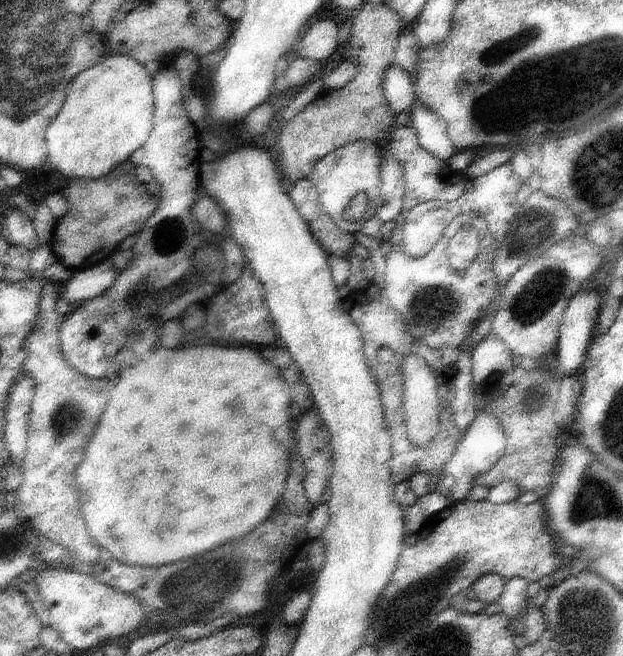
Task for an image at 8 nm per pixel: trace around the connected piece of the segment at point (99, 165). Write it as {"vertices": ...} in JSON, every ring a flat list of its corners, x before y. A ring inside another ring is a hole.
{"vertices":[[105,54,99,64,73,78,59,114,45,132,47,162,69,180,103,178,147,142,153,114,153,76,147,68,131,56]]}

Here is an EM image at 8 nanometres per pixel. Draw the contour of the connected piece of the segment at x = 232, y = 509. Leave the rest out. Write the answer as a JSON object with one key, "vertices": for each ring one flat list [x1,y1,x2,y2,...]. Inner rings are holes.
{"vertices":[[207,344,207,346,187,346,187,348,183,348,183,346,177,346,177,348,173,348,173,350,169,350,169,348,157,348,149,358,145,358,145,360,141,360,141,362,137,362,135,366,131,366,131,368,127,368,127,366,123,366,123,368,119,368,115,374,119,376,117,378,117,384,111,388,111,392,109,392,109,400,107,400,107,404,105,404,105,410,103,410,103,414,101,414,101,418,99,418,99,424,97,424,97,428,95,428,95,432,93,432,93,438,89,440,89,444,87,444,87,448,85,448,85,458,83,458,83,462,79,464,79,468,75,470,75,480,77,480,77,484,79,484,79,500,81,500,81,514,83,514,83,518,85,518,85,524,87,524,87,530,89,530,89,534,93,536,93,540,97,542,97,546,101,546,101,550,107,550,107,552,111,552,111,556,115,558,115,560,119,560,121,564,129,564,129,566,145,566,145,568,159,568,159,566,165,566,165,564,175,564,175,562,179,562,179,560,185,560,185,558,189,558,189,556,197,556,197,554,209,554,213,548,219,548,221,544,225,544,225,542,229,542,229,540,241,540,245,534,249,534,253,528,257,528,257,526,261,526,265,520,267,520,267,516,273,512,273,508,275,508,275,504,279,504,279,500,283,498,283,492,285,492,285,486,287,486,287,476,289,476,289,464,291,464,291,456,289,456,289,450,281,444,281,442,277,442,275,440,275,430,281,426,281,424,287,424,289,422,289,408,291,408,291,398,289,398,289,386,285,384,285,378,283,378,283,374,281,374,281,370,277,370,279,366,273,366,273,364,269,364,267,362,269,358,267,356,263,356,261,352,257,352,257,350,253,350,253,348,249,348,249,346,219,346,219,344]]}

